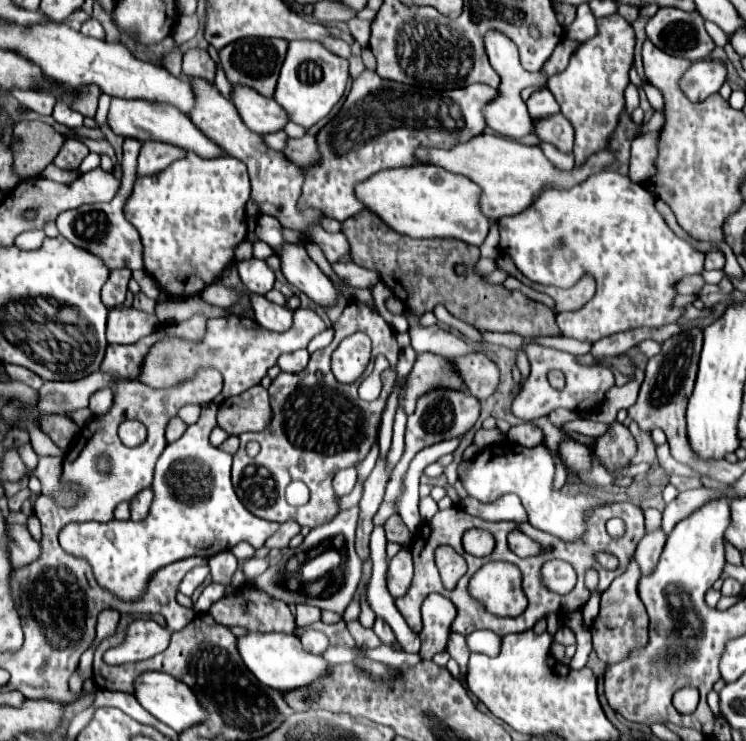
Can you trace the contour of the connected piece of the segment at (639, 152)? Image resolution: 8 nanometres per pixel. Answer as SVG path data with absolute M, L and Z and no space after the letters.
M649 131L631 143L631 167L629 177L637 183L649 181L655 175L655 157L657 157L657 139L659 131Z

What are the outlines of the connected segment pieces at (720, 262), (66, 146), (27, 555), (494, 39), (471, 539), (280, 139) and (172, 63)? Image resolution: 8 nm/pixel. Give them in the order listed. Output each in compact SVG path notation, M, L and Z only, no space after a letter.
M707 253L707 259L705 259L705 269L723 269L725 265L725 255L723 253Z
M67 137L59 151L59 155L55 157L55 165L61 167L61 169L79 169L81 161L89 155L89 149L87 145L81 141L81 139L73 139L73 137Z
M9 525L9 537L11 537L11 563L15 569L31 565L41 555L41 547L29 531L21 525Z
M489 31L487 37L485 37L485 49L487 49L487 55L489 55L489 61L493 65L493 69L499 73L501 77L501 85L499 85L499 97L495 101L491 101L487 107L485 107L485 121L487 125L497 131L499 135L503 137L511 137L511 139L521 139L525 135L531 133L533 129L533 121L531 121L531 115L527 111L527 105L521 101L519 97L519 91L523 87L530 85L546 85L549 77L547 73L543 71L537 71L537 73L529 73L521 67L519 63L519 55L517 55L517 47L515 43L511 43L511 39L507 39L503 33L499 31Z
M469 529L463 537L463 545L465 545L465 551L469 555L475 555L475 557L487 557L493 547L495 547L495 541L493 541L493 535L489 531L481 531L481 529Z
M277 131L277 133L263 135L263 139L265 139L265 143L267 143L269 147L283 151L283 149L287 147L287 139L289 139L289 137L287 137L287 133L285 133L285 131Z
M179 51L169 53L169 55L165 57L165 61L163 61L163 67L165 67L169 73L173 73L173 75L181 75L181 53L179 53Z

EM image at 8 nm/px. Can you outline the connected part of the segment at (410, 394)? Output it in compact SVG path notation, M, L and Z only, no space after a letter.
M421 353L407 377L405 395L403 395L403 409L407 415L415 411L415 403L421 395L433 391L433 389L453 389L463 391L463 379L459 377L459 371L449 359L443 359L441 355Z

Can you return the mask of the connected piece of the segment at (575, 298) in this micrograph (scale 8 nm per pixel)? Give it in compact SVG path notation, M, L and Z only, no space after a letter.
M585 275L577 285L573 285L571 289L555 289L555 287L543 287L537 283L529 283L533 289L543 291L545 295L549 295L555 301L553 311L555 313L563 313L563 311L573 311L573 309L581 309L595 293L595 281Z

